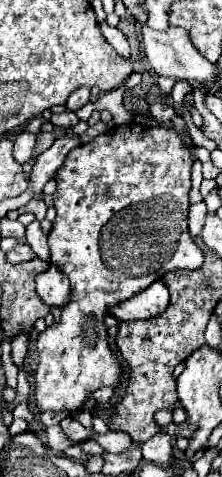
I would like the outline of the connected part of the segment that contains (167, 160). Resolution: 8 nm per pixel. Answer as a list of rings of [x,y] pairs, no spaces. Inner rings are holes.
[[[126,123],[126,125],[116,125],[112,129],[108,129],[106,133],[98,135],[94,141],[80,145],[76,149],[72,149],[66,155],[64,167],[60,167],[60,171],[54,175],[58,179],[58,189],[54,193],[54,207],[56,207],[56,219],[52,225],[52,231],[48,235],[48,245],[50,245],[50,261],[54,265],[60,265],[62,271],[66,271],[68,279],[70,279],[70,299],[68,303],[62,307],[60,311],[60,321],[54,321],[50,327],[46,327],[46,331],[42,331],[36,337],[36,353],[40,357],[38,361],[38,369],[36,369],[36,383],[34,383],[34,395],[36,395],[36,411],[80,411],[84,401],[98,389],[102,387],[118,387],[124,379],[124,367],[120,365],[118,357],[112,353],[110,349],[110,341],[108,341],[108,327],[104,325],[104,317],[108,315],[108,307],[120,305],[126,299],[130,299],[132,295],[138,295],[140,291],[144,291],[146,287],[150,287],[154,281],[162,279],[164,273],[168,271],[176,271],[176,269],[198,269],[204,263],[204,251],[196,245],[196,241],[192,239],[192,235],[188,233],[188,191],[190,191],[190,167],[192,167],[192,149],[190,145],[184,141],[184,137],[180,133],[176,133],[172,127],[146,127],[140,123]]]

